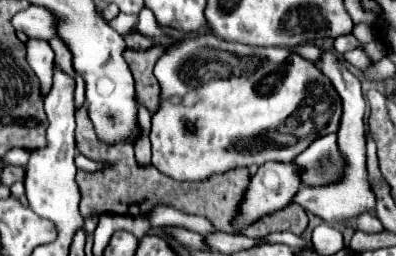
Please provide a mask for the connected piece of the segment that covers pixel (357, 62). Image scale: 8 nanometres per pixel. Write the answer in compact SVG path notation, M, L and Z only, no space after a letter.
M361 50L345 52L345 54L343 54L343 58L345 58L345 62L349 62L349 64L351 64L351 66L355 66L355 68L367 68L367 66L369 66L369 58L367 58Z

